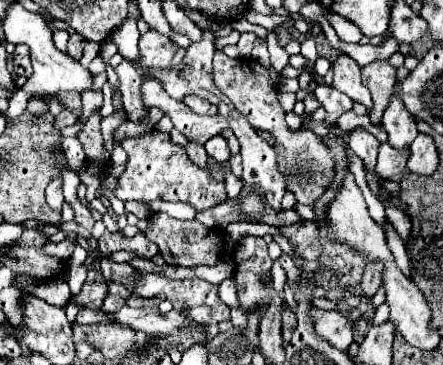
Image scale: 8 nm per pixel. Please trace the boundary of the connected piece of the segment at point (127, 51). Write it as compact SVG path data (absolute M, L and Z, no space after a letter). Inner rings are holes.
M124 23L116 32L112 34L110 40L118 47L118 53L125 59L138 61L140 59L140 51L138 51L138 39L140 39L140 31L136 27L136 23Z

